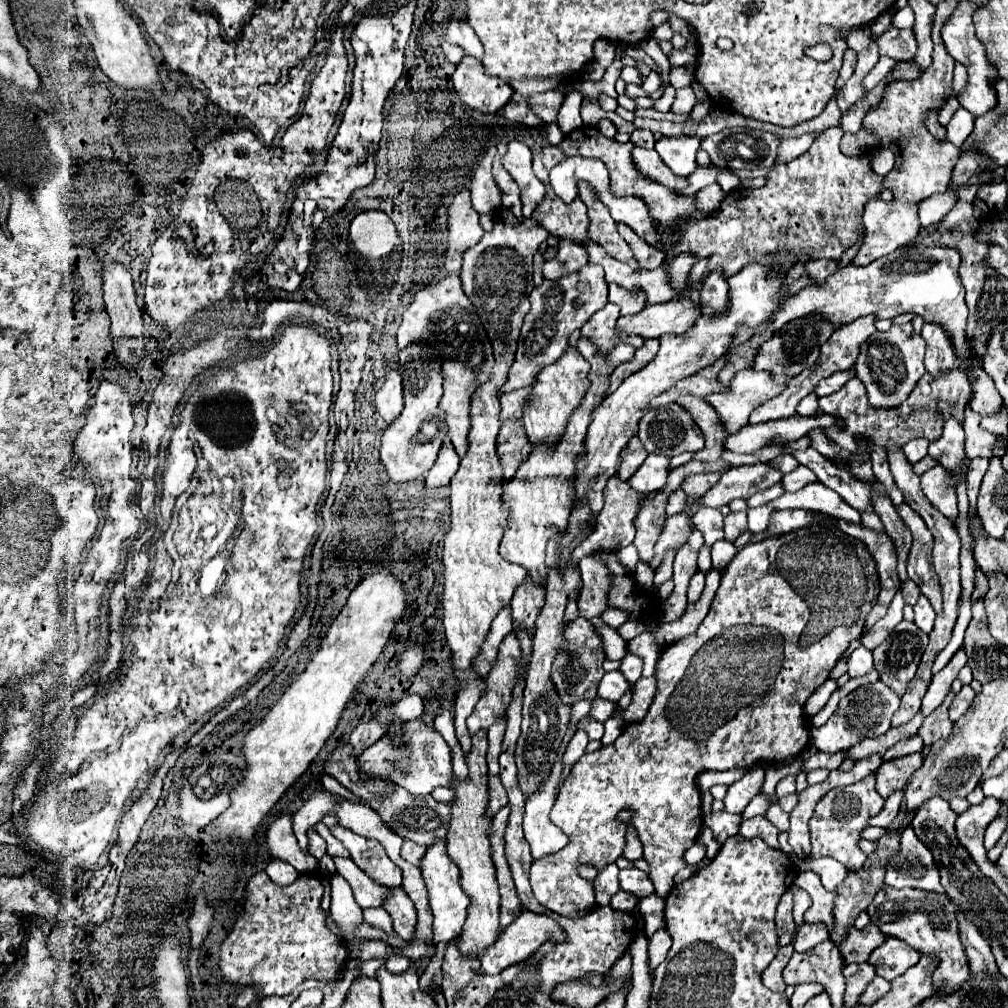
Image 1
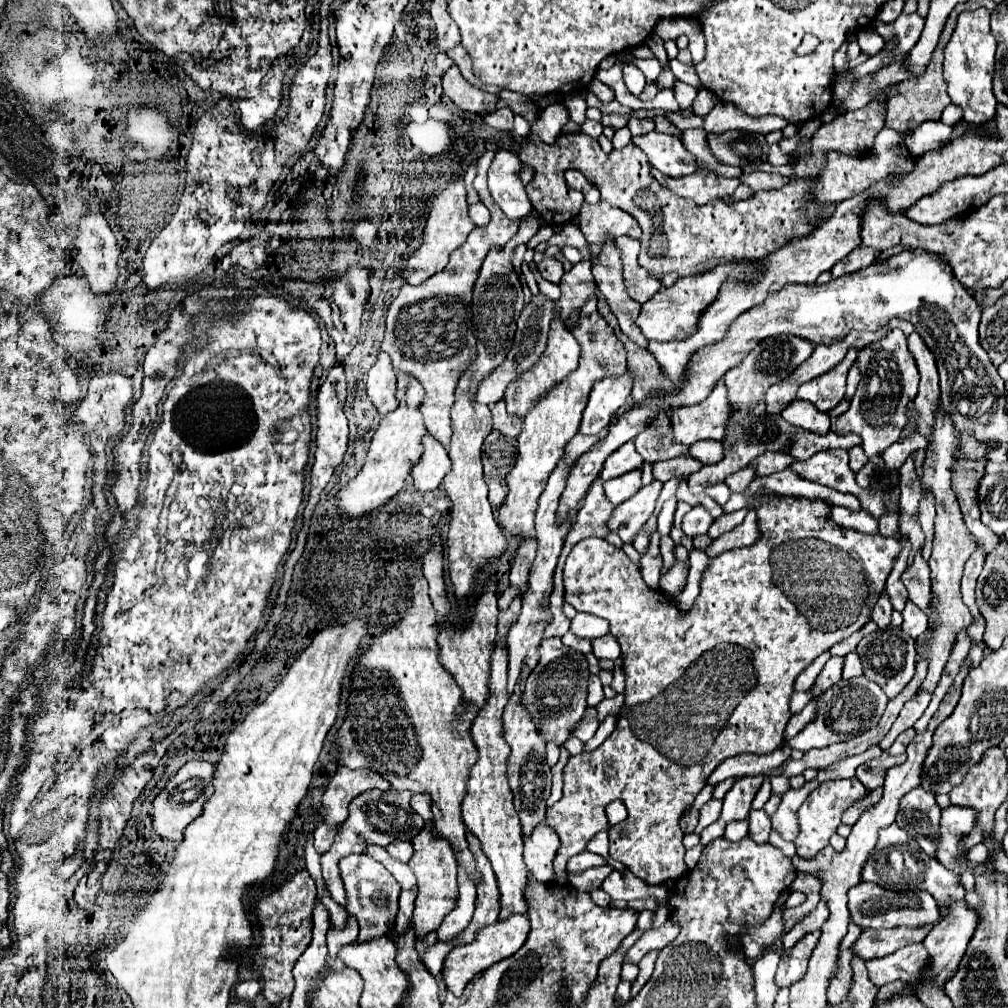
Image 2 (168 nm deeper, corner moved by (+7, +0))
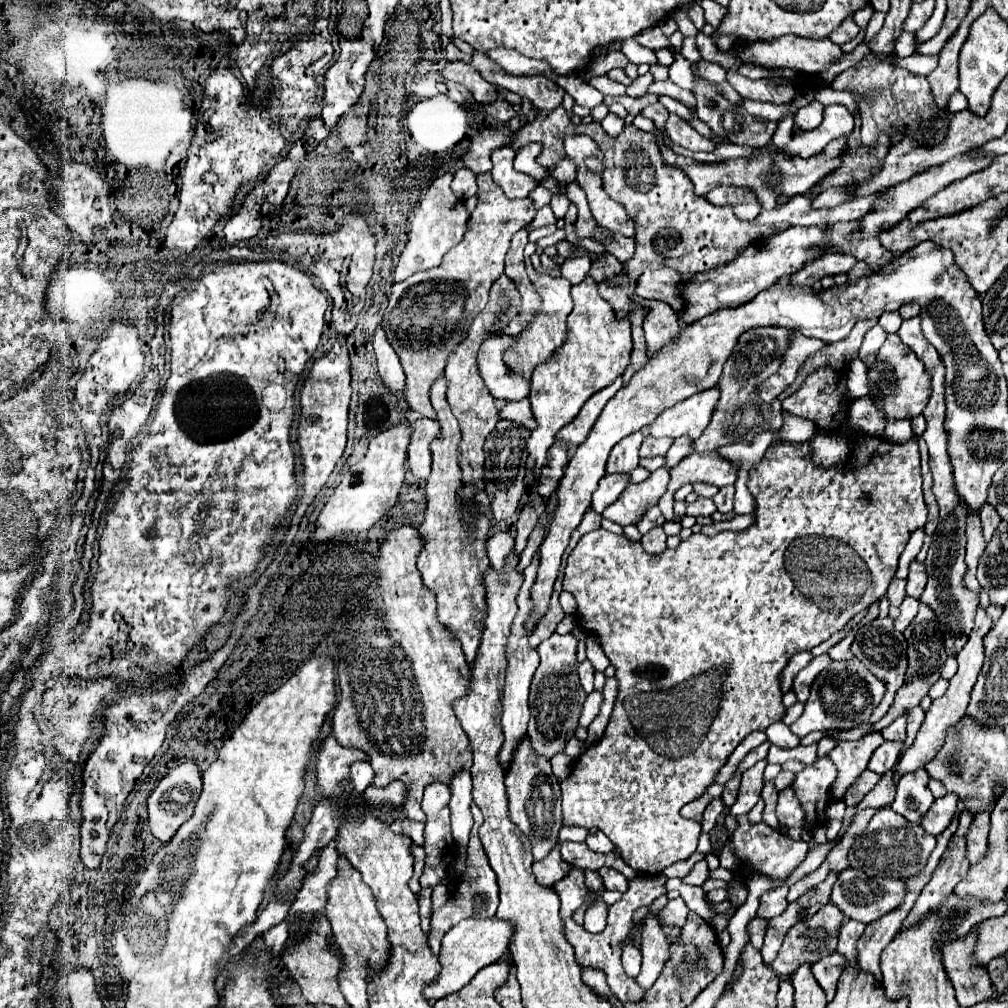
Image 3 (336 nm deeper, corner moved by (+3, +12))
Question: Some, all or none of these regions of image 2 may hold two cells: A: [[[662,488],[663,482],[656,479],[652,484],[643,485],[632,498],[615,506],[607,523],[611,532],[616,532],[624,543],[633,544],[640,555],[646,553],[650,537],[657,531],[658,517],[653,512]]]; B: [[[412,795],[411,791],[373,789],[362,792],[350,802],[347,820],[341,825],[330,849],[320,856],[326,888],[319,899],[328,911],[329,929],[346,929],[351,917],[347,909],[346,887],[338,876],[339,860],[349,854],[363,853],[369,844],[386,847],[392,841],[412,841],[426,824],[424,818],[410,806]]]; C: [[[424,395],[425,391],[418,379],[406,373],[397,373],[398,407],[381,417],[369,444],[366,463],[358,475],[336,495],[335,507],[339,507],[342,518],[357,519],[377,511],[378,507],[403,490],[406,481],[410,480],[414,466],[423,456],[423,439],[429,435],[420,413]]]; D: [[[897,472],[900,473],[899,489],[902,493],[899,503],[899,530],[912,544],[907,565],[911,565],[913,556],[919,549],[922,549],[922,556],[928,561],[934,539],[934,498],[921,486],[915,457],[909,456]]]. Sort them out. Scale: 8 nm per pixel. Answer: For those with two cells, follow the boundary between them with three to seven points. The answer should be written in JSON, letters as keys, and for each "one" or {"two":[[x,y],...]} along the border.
{"A":{"two":[[653,515],[637,531],[633,538],[633,543]]},"B":{"two":[[326,888],[329,895],[336,902],[346,905]]},"C":"one","D":{"two":[[924,490],[921,493],[918,505],[918,520],[924,535],[921,548]]}}

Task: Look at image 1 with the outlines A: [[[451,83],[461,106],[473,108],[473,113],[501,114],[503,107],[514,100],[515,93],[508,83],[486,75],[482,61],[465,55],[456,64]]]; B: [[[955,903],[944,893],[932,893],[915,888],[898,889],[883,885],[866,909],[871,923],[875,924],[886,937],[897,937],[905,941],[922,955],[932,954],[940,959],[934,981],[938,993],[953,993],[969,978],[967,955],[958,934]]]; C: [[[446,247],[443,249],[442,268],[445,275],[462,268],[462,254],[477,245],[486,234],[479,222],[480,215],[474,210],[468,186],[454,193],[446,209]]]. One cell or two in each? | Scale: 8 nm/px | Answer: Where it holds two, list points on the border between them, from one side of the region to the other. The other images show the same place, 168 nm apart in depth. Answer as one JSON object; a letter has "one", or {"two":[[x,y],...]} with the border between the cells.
{"A":"one","B":"one","C":"one"}

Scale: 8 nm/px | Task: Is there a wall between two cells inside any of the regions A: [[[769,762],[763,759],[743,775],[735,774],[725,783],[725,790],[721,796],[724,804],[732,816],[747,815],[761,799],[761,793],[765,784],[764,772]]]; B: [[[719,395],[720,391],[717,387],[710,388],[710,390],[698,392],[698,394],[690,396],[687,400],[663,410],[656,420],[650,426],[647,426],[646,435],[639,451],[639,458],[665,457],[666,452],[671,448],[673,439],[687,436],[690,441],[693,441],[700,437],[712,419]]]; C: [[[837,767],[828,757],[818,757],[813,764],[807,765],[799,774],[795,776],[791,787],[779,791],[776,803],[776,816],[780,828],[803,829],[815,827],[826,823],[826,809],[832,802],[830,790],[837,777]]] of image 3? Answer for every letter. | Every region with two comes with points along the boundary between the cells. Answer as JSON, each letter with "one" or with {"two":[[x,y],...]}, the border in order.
{"A":{"two":[[741,775],[738,795],[734,803],[728,808]]},"B":{"two":[[646,434],[654,437],[666,436],[672,439]]},"C":{"two":[[791,786],[794,795],[801,805],[802,814],[807,826]]}}

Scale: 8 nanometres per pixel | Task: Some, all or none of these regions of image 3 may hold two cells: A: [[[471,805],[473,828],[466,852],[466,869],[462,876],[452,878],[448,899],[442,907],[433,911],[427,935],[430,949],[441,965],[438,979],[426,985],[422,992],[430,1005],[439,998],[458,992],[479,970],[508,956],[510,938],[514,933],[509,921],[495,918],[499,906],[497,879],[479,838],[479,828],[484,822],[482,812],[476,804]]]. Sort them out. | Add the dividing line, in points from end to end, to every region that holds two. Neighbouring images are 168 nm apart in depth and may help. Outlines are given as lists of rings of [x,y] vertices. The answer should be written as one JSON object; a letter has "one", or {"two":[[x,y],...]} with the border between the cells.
{"A":{"two":[[494,918],[471,917],[461,919],[439,939],[438,954]]}}

